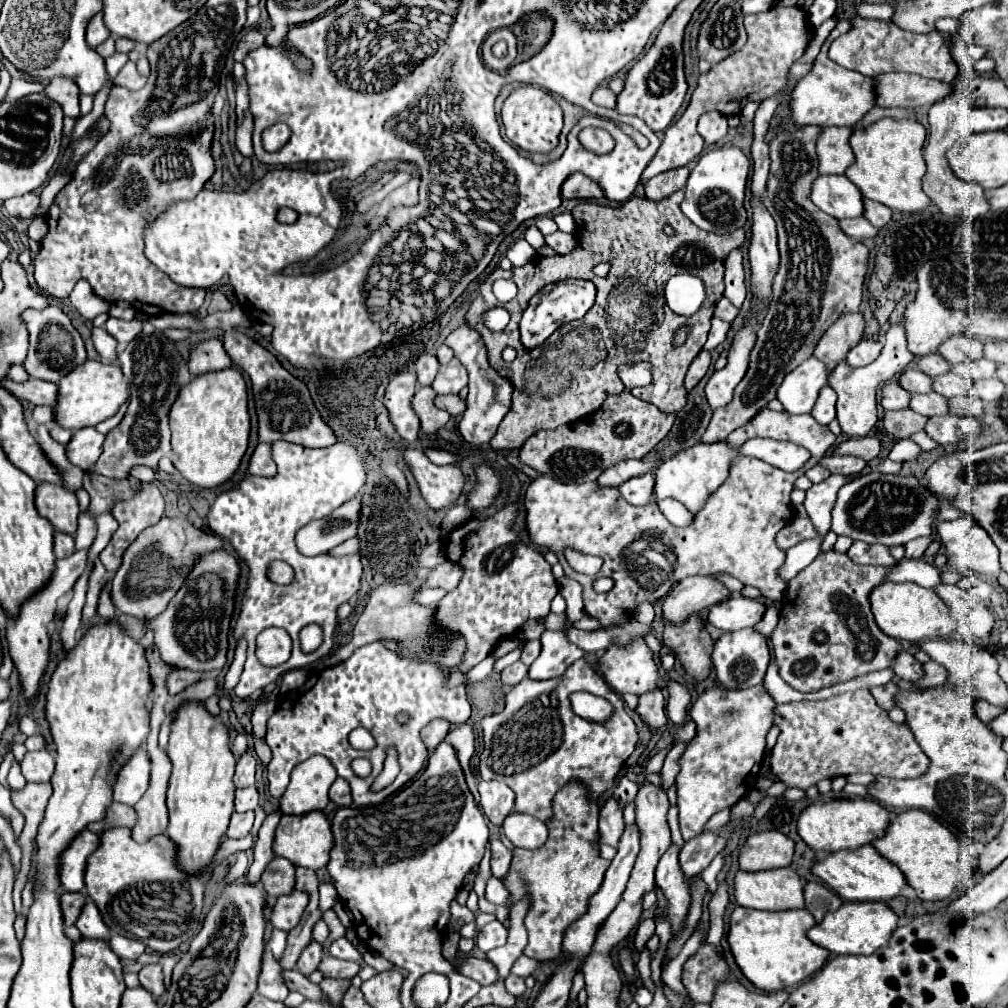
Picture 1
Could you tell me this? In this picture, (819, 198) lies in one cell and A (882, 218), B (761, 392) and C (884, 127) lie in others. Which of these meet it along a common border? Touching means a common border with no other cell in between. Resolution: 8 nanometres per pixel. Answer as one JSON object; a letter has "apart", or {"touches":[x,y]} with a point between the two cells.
{"A":{"touches":[863,207]},"B":{"touches":[815,204]},"C":{"touches":[855,185]}}

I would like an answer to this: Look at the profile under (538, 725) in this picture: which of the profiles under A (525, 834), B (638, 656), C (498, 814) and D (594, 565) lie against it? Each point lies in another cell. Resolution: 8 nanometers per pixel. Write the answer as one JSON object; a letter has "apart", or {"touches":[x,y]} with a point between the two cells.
{"A":{"touches":[529,814]},"B":{"touches":[608,683]},"C":{"touches":[507,785]},"D":"apart"}

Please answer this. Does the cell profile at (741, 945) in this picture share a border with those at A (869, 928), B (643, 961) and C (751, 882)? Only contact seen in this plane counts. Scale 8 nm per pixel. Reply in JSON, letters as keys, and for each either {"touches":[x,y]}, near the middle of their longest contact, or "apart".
{"A":{"touches":[815,942]},"B":"apart","C":{"touches":[771,910]}}

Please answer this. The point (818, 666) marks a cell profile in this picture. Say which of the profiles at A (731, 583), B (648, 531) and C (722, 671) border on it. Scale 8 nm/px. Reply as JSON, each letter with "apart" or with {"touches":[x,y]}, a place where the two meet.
{"A":"apart","B":{"touches":[784,592]},"C":{"touches":[770,647]}}

